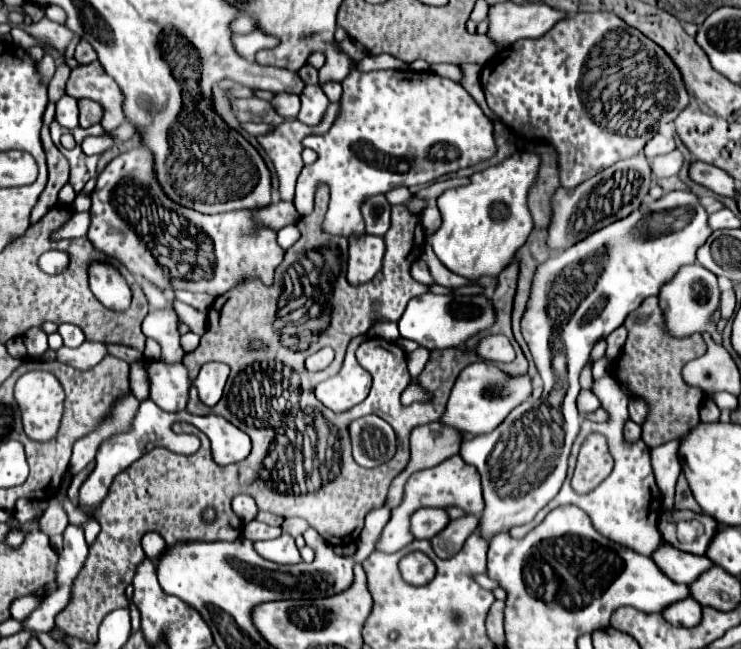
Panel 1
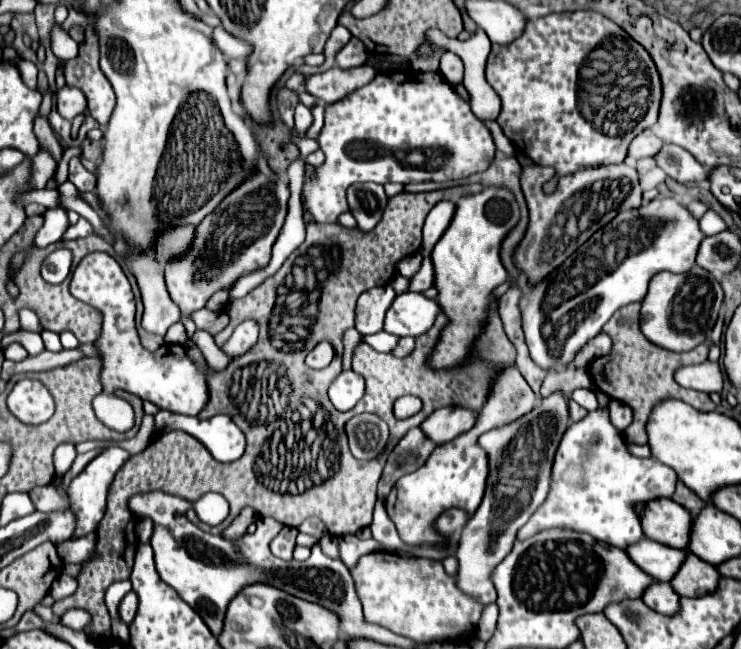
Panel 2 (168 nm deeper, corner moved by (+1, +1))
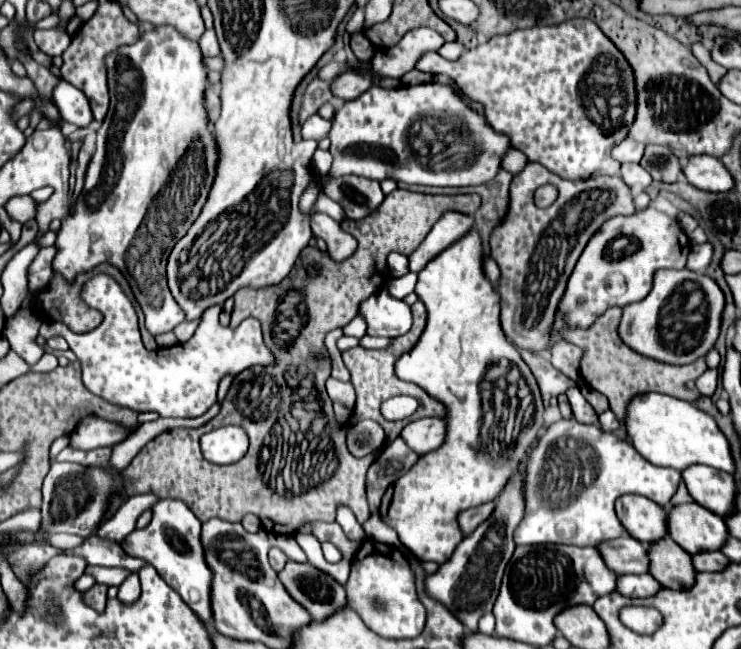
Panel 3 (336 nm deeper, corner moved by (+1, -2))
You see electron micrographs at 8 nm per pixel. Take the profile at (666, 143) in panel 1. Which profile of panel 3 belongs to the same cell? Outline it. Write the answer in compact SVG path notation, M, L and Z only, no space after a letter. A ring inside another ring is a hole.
M624 139L622 143L618 143L614 149L612 149L612 157L620 163L638 163L642 159L642 153L644 153L644 145L642 143L636 143L636 141L630 141L630 139Z

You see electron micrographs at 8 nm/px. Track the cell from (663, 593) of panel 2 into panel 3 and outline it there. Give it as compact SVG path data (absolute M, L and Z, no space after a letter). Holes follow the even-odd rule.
M618 575L616 591L626 597L648 597L660 589L660 583L652 575Z

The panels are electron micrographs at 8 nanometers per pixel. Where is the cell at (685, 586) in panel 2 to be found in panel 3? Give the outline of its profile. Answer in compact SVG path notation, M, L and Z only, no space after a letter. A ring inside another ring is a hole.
M662 537L648 547L648 561L650 561L650 575L668 589L686 589L692 587L696 569L692 569L690 555L672 543L672 539Z

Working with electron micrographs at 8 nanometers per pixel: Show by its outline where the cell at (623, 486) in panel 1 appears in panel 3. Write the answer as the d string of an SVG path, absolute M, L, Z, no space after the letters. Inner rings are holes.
M560 419L552 423L532 445L528 453L528 463L524 465L524 519L514 531L516 545L540 545L540 543L564 543L564 545L596 545L606 539L616 539L624 535L624 527L614 513L614 501L620 495L634 493L652 499L660 505L670 505L672 495L678 489L682 475L668 467L656 467L644 457L636 455L632 443L614 437L598 429L598 425L584 425L576 419Z

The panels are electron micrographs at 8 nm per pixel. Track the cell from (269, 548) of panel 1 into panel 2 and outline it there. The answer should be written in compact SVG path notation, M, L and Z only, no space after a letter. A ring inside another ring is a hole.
M284 526L278 536L270 542L270 550L274 556L282 558L282 560L292 560L292 552L294 552L294 546L296 546L296 534L298 530L296 528L288 528Z

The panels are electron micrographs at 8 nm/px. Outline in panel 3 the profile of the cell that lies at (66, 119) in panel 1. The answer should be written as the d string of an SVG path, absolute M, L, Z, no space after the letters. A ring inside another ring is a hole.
M60 81L52 93L52 99L64 121L74 123L76 127L86 127L94 117L90 111L90 103L80 89L74 85Z

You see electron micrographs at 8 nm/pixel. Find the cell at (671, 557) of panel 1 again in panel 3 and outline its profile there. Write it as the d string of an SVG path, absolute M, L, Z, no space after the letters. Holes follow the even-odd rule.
M622 535L620 539L602 541L596 545L604 563L610 571L618 575L626 573L648 573L648 545L632 539L630 535Z

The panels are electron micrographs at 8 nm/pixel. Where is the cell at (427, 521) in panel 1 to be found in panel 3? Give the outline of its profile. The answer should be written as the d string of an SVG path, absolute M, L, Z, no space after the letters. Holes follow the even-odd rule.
M488 501L488 503L482 503L478 507L462 511L458 517L458 523L460 523L464 535L470 535L480 523L484 523L492 515L492 511L494 511L494 501Z

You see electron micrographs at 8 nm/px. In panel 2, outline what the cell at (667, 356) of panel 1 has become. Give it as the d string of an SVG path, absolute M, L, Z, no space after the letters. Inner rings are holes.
M640 302L628 304L628 306L620 308L620 312L616 312L612 316L612 320L608 320L608 324L604 326L604 332L612 336L612 342L614 342L612 352L608 356L596 358L590 364L590 374L592 374L596 388L600 388L604 394L612 396L614 400L628 404L634 410L634 422L632 422L632 426L628 426L624 430L626 440L632 444L648 444L648 432L646 432L648 418L652 414L652 408L664 400L670 400L670 398L682 400L700 412L716 410L716 406L712 404L708 394L698 392L698 390L680 388L674 382L676 368L688 366L688 364L698 364L700 360L708 358L708 346L700 344L690 352L672 352L662 346L656 346L640 330L640 306L642 306Z

